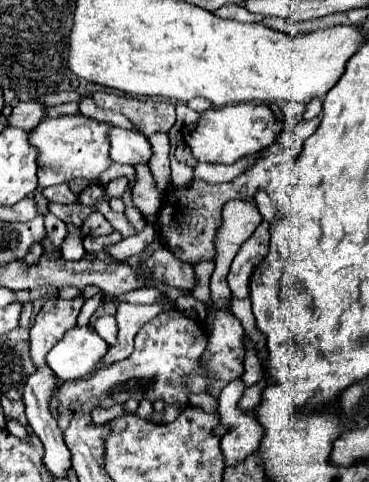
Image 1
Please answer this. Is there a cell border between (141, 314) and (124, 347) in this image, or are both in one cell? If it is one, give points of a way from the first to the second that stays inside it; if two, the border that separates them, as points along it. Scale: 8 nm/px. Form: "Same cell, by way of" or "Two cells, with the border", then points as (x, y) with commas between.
Same cell, by way of (123, 339)

